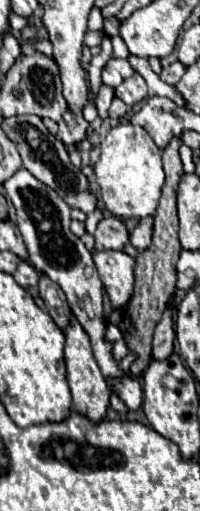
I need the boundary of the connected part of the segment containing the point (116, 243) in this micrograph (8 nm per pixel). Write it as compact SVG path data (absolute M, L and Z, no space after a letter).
M107 216L97 224L95 250L125 250L129 244L129 232L121 218Z

